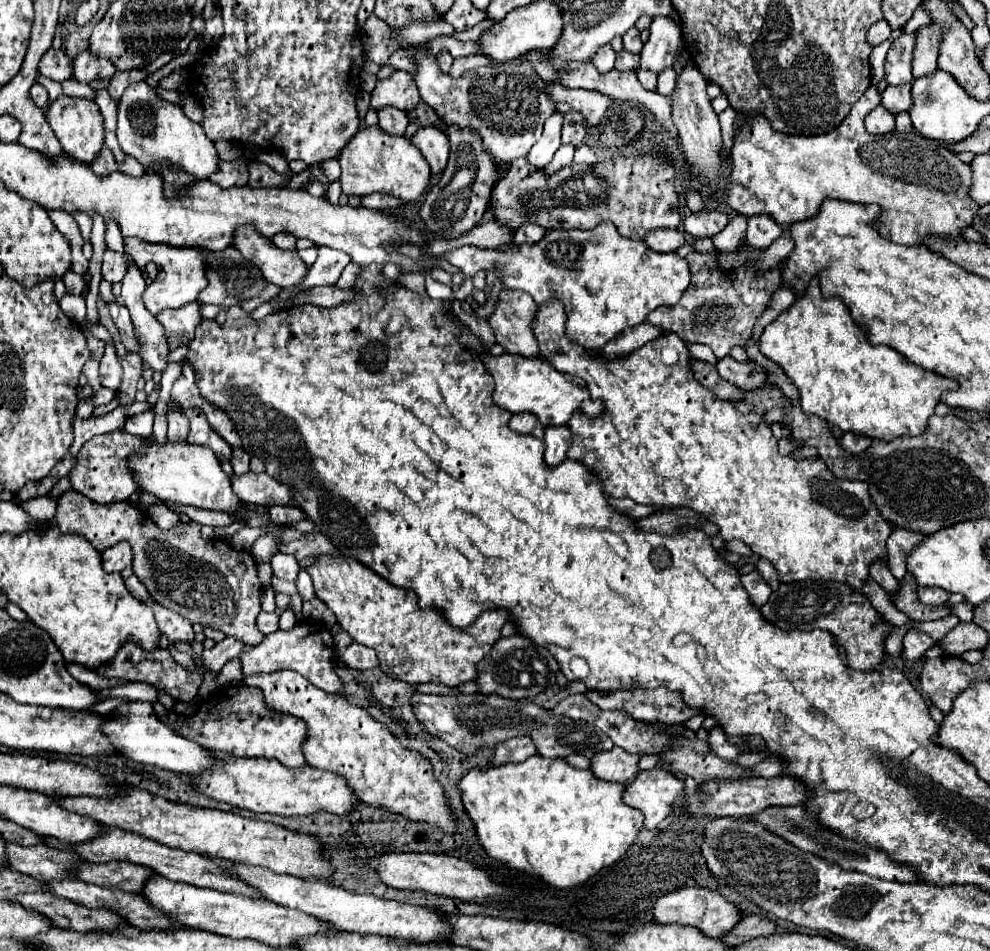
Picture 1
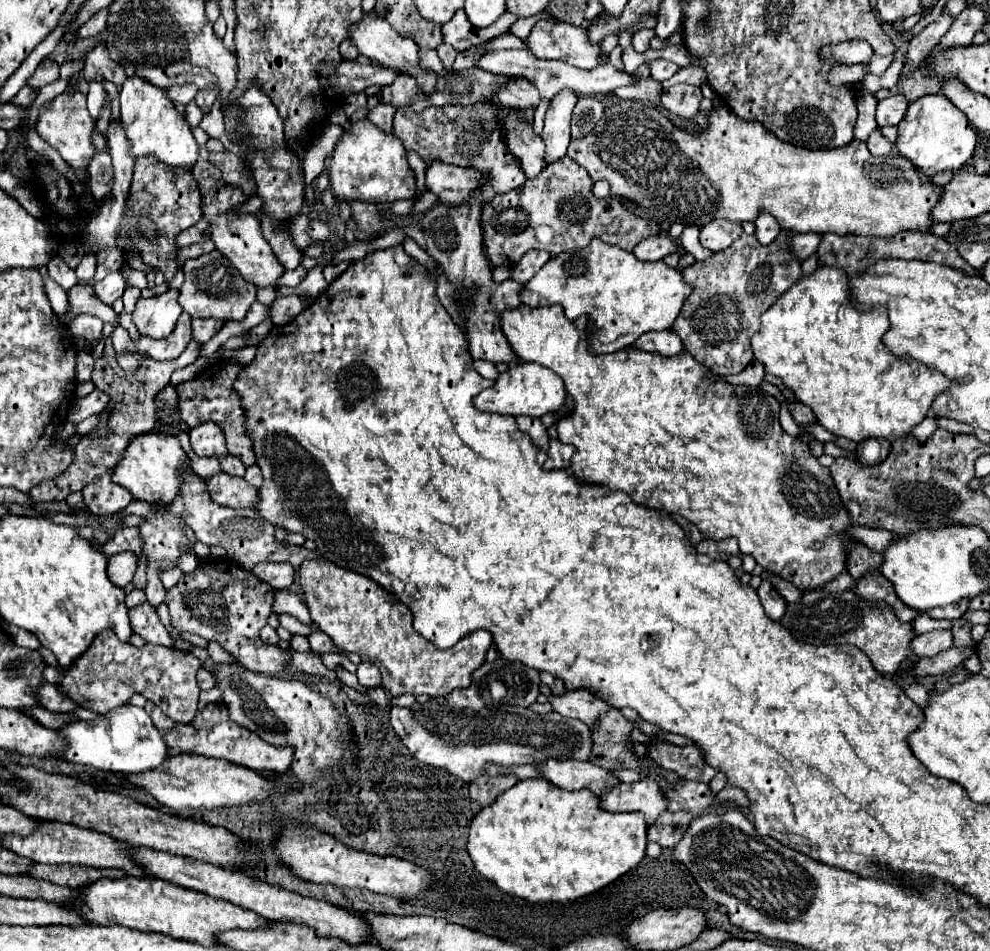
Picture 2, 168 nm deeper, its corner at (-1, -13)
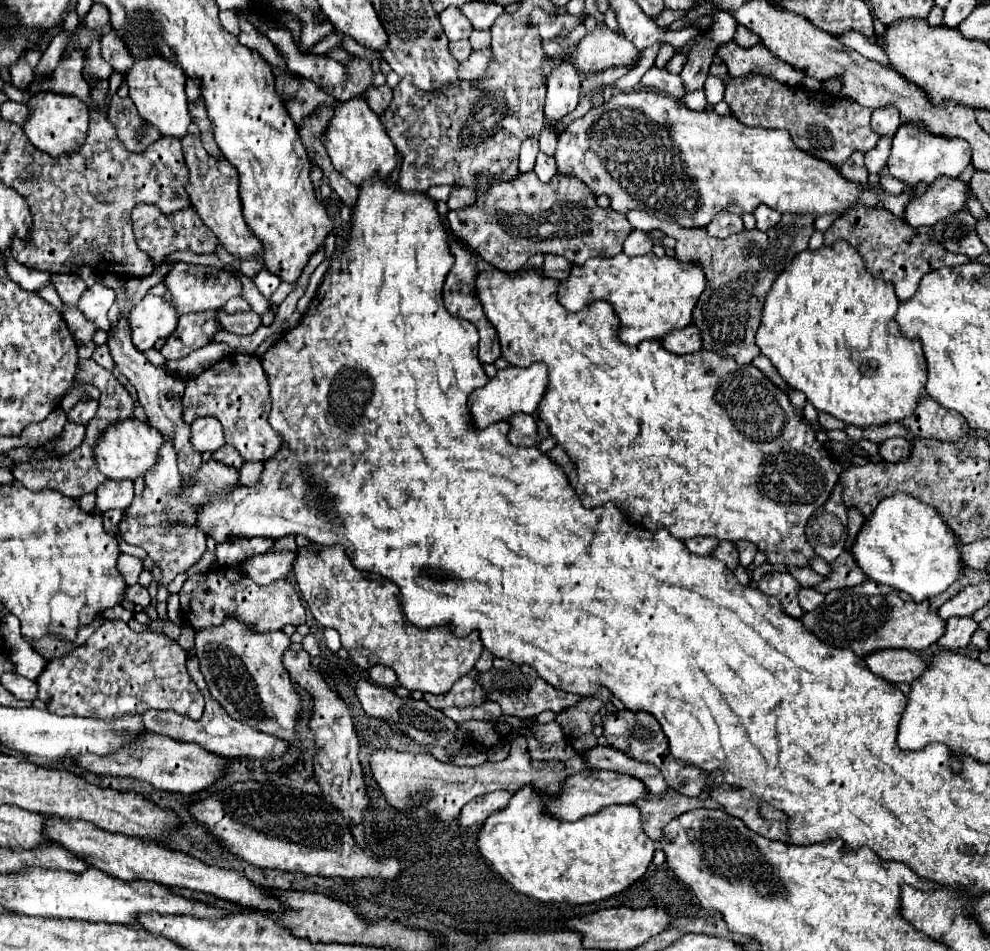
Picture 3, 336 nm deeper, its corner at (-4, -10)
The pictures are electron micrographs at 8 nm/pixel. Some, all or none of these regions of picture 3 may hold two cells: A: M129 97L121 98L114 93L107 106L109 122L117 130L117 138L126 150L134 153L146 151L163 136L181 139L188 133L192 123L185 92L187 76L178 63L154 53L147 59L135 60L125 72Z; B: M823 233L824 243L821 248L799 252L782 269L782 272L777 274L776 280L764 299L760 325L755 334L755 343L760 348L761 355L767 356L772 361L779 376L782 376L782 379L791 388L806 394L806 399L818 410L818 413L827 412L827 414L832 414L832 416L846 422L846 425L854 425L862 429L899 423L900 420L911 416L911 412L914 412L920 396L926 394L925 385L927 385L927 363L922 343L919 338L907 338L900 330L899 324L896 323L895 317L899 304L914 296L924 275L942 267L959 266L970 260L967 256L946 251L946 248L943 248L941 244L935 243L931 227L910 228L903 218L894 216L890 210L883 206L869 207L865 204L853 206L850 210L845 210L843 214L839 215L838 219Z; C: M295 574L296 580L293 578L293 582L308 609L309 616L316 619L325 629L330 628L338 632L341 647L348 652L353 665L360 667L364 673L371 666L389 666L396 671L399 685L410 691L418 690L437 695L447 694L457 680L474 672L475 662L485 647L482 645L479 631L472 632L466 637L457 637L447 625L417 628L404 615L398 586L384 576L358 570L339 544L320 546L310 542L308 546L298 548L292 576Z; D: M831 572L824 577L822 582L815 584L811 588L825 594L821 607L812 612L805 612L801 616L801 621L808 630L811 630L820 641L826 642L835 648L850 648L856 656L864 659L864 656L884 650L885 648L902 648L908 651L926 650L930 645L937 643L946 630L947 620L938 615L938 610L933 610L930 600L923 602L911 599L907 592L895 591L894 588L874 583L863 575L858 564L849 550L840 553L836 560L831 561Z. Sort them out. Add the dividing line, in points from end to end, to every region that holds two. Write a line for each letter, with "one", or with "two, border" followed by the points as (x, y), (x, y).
A: two, border (128, 97), (134, 104), (136, 111), (151, 123), (162, 136)
B: two, border (823, 245), (837, 239), (848, 242), (863, 257), (869, 271), (893, 285), (900, 301)
C: one
D: two, border (866, 579), (850, 587), (834, 588), (825, 595)

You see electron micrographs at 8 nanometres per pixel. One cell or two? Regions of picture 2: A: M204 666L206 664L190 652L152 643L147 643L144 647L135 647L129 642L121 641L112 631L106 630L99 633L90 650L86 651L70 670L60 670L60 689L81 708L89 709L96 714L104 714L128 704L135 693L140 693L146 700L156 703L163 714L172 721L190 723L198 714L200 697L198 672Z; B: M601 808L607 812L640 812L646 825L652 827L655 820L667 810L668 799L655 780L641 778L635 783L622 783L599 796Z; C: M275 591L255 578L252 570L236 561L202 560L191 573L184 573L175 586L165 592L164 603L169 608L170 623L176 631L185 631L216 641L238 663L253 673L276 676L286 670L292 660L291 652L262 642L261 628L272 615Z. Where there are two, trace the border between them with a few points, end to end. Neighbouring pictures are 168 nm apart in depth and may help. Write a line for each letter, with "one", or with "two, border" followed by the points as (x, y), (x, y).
A: one
B: one
C: one

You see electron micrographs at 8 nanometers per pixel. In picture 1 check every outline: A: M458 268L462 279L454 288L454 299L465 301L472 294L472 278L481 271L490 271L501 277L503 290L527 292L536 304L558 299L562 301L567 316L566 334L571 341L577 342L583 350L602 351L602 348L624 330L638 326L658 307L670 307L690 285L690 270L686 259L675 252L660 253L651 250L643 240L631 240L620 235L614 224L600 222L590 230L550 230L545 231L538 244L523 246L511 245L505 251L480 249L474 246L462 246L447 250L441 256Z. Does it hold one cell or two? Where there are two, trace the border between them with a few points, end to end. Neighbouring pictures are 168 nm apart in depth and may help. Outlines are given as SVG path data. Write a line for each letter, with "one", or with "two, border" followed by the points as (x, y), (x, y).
A: one

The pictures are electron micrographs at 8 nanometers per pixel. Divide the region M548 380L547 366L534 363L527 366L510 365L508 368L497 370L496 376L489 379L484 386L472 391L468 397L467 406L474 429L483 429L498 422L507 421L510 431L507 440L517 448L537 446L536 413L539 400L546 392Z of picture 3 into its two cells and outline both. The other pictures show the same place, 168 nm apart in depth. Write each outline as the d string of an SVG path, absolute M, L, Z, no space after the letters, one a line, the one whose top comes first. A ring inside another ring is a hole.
M534 363L527 366L510 365L497 370L496 376L489 379L484 386L472 391L468 397L467 406L474 429L483 429L498 422L507 421L514 414L536 415L539 400L546 392L548 380L547 366Z
M514 414L507 422L510 425L510 431L507 432L507 440L517 448L537 446L537 423L536 415Z

